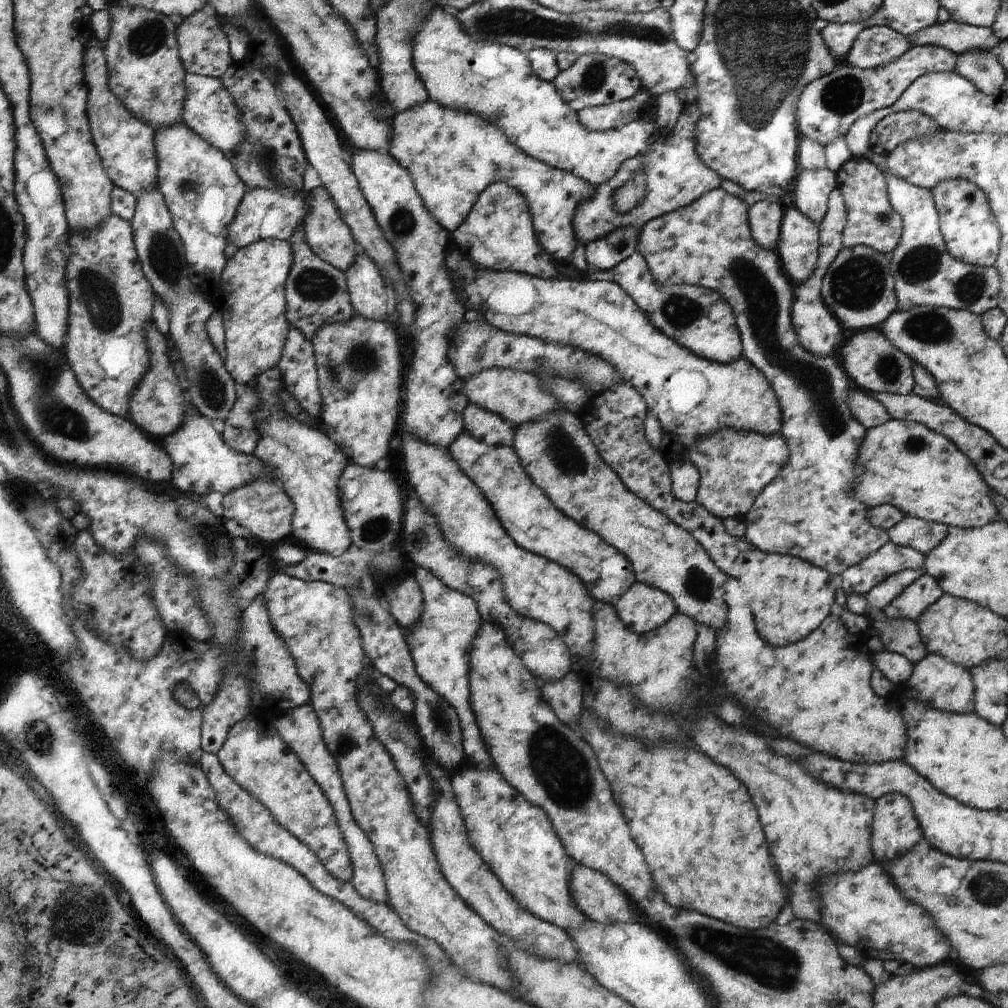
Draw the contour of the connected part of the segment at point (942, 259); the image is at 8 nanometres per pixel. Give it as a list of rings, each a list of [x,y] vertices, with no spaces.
[[[868,150],[861,158],[872,162],[883,173],[889,204],[902,220],[897,246],[888,254],[896,308],[905,310],[923,305],[968,310],[976,315],[995,308],[1000,283],[998,272],[993,267],[976,267],[955,260],[945,250],[932,192],[913,186],[887,171],[882,165],[885,154],[886,151],[873,154]]]

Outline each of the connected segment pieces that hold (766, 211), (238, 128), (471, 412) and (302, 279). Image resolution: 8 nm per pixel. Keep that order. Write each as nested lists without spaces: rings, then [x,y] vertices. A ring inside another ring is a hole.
[[[765,200],[748,206],[747,222],[751,238],[763,248],[775,252],[783,209]]]
[[[186,72],[183,75],[183,84],[185,94],[182,100],[180,122],[225,156],[229,158],[234,156],[237,146],[244,140],[244,126],[238,118],[239,111],[235,108],[230,92],[225,90],[218,78],[202,77],[193,73]]]
[[[469,402],[462,410],[462,428],[479,442],[506,447],[511,447],[515,430],[500,416]]]
[[[293,232],[287,240],[292,260],[284,282],[286,320],[310,341],[321,325],[345,322],[354,315],[354,310],[347,294],[344,272],[320,259],[311,251],[304,239],[295,236],[297,234]]]

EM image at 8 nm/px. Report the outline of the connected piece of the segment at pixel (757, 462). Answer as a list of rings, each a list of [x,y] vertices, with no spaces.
[[[719,429],[714,430],[714,433],[707,433],[703,438],[699,437],[688,450],[687,460],[693,463],[699,475],[694,501],[708,513],[724,519],[744,516],[751,506],[752,499],[755,499],[759,491],[763,490],[763,487],[787,464],[788,450],[783,438],[779,438],[777,433],[763,436],[759,432],[748,430]]]

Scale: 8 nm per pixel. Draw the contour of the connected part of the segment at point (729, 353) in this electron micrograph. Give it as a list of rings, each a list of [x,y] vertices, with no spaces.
[[[637,252],[610,268],[609,272],[610,280],[629,295],[647,320],[679,346],[699,358],[719,364],[729,364],[742,356],[733,311],[719,293],[695,285],[659,286],[650,275],[645,259]]]

